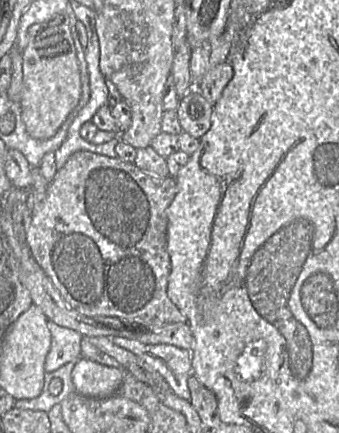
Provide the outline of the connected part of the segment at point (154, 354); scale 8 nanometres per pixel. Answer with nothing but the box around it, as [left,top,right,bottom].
[110,337,192,400]

